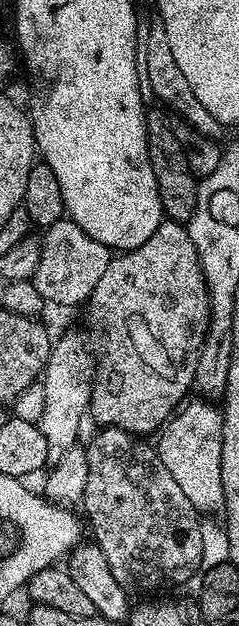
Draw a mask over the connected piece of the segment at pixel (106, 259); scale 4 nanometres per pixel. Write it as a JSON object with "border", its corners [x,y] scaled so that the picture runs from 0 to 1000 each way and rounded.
{"border":[[[264,350],[226,355],[180,372],[159,425],[134,439],[134,455],[176,470],[205,487],[255,486],[285,492],[297,486],[381,481],[393,457],[410,457],[444,425],[469,417],[473,404],[427,387],[377,380],[343,361],[305,351]]]}

